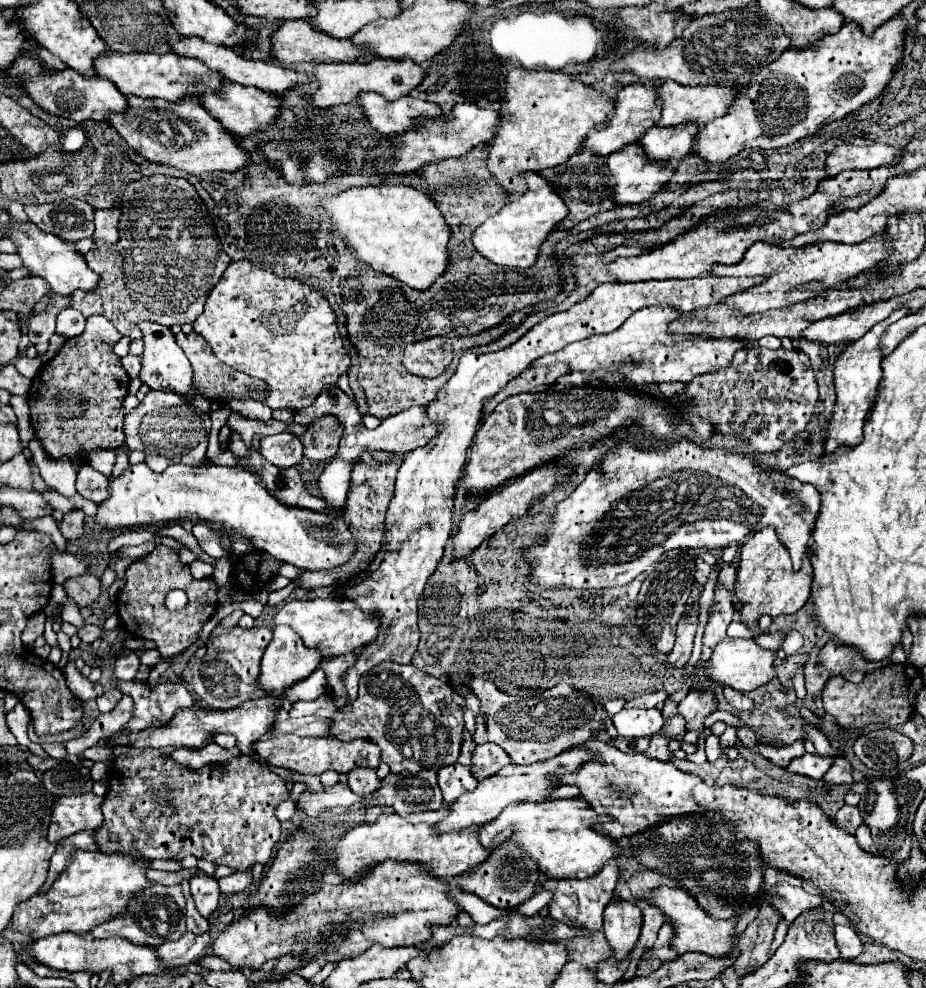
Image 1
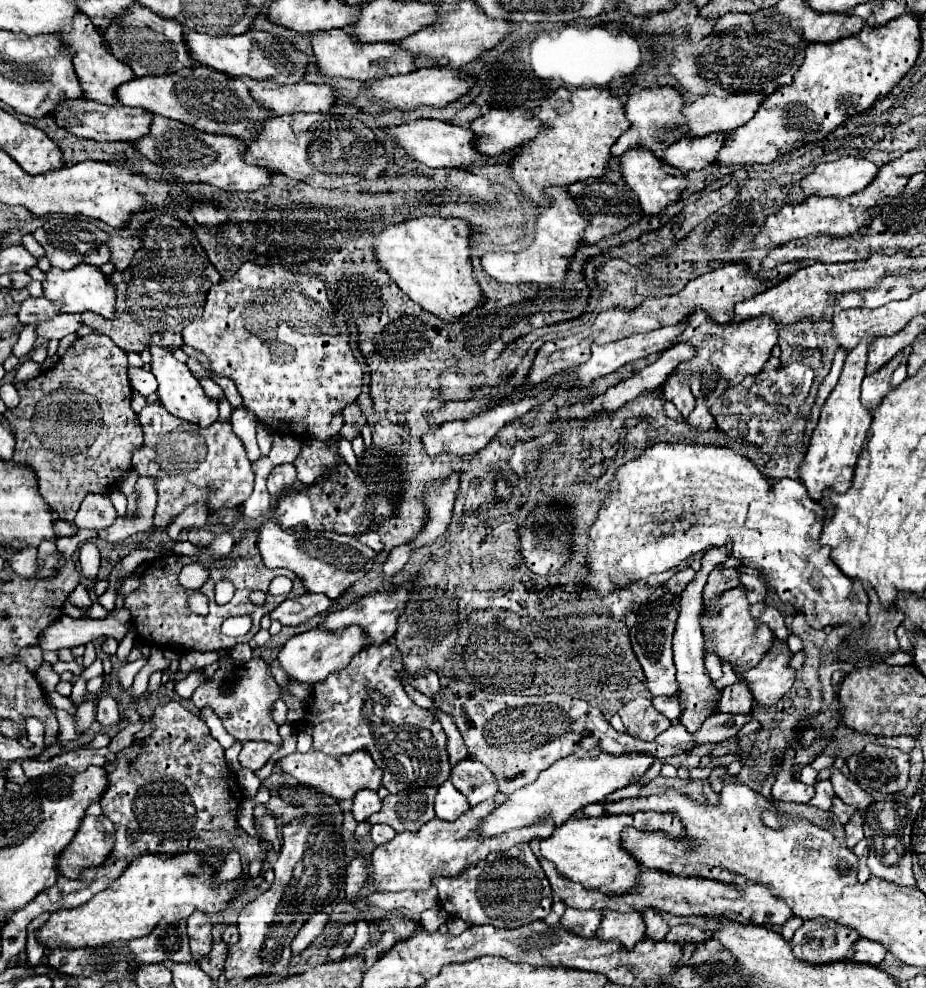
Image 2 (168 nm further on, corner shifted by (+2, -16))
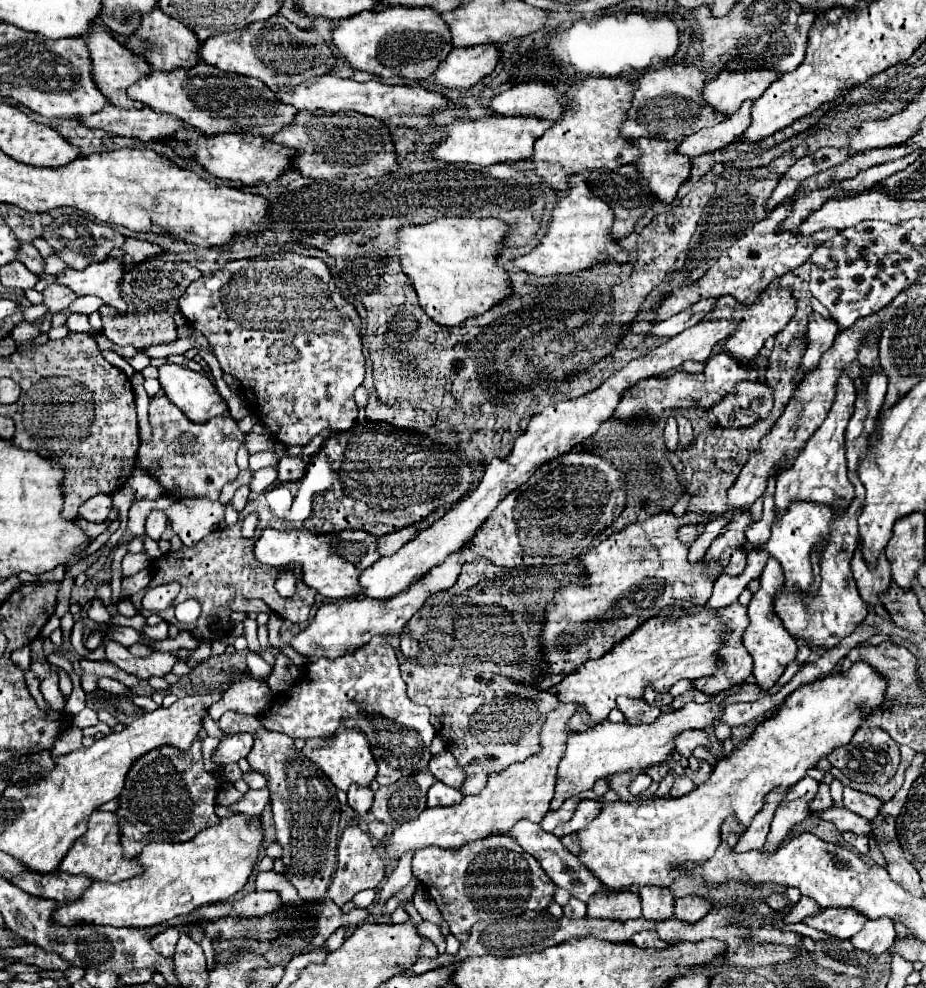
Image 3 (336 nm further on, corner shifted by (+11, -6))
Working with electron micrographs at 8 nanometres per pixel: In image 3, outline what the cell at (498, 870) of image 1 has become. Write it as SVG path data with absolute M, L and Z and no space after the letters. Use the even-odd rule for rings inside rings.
M493 834L483 842L467 842L459 850L423 848L413 856L413 876L427 888L447 920L451 932L465 942L471 926L479 920L501 920L525 910L545 910L553 900L555 884L547 878L539 862L523 852L509 834Z

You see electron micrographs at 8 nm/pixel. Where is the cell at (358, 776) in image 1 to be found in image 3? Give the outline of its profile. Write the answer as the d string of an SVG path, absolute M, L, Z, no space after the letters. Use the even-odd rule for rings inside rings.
M351 784L349 790L347 790L347 804L359 814L367 814L371 804L373 804L373 792L371 788L365 788L365 786L359 786L359 784Z

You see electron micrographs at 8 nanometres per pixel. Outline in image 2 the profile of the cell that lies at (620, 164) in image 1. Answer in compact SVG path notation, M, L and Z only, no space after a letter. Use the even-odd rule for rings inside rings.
M632 148L624 156L620 156L620 172L626 184L638 194L644 214L660 214L668 204L676 202L686 188L686 176L678 168L664 164L652 152L644 152L644 148Z

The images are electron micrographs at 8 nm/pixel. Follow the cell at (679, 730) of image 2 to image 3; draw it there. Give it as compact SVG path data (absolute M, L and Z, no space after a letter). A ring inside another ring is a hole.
M683 730L675 734L673 744L681 756L689 758L697 746L707 746L707 736L701 730Z

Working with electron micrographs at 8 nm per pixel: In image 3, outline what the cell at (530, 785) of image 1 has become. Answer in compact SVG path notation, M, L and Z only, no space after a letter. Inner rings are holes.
M733 690L729 692L723 692L719 696L715 696L711 700L711 704L687 704L679 710L673 710L673 712L667 712L667 714L661 714L653 724L639 724L639 726L631 726L631 724L613 724L609 720L597 724L595 728L589 728L585 732L579 732L579 734L571 734L567 738L567 750L565 750L565 756L563 760L559 762L559 772L557 772L557 782L555 782L555 798L551 800L551 810L557 810L571 794L581 794L581 792L589 792L593 788L593 784L601 778L607 778L611 774L617 774L617 772L627 772L627 770L639 770L639 768L649 768L653 764L659 764L663 762L671 752L673 752L673 746L671 746L671 738L675 736L675 730L697 730L697 728L705 728L709 722L717 720L723 712L723 708L717 704L721 702L727 694L731 694Z

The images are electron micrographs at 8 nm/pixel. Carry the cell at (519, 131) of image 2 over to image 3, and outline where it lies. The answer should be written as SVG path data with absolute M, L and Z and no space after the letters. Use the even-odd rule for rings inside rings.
M527 82L513 86L489 100L489 108L499 116L531 116L555 120L563 112L563 94L551 84Z

